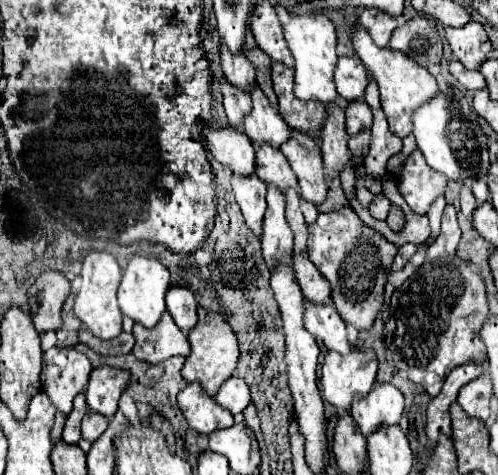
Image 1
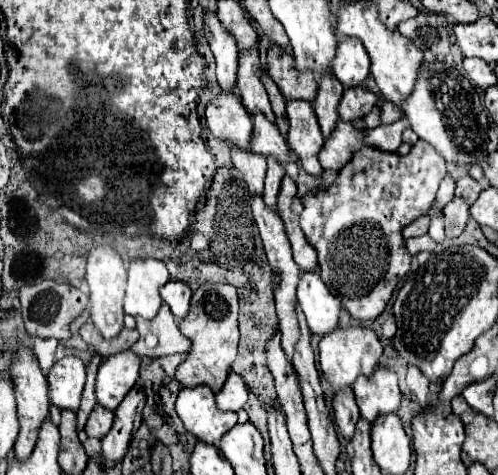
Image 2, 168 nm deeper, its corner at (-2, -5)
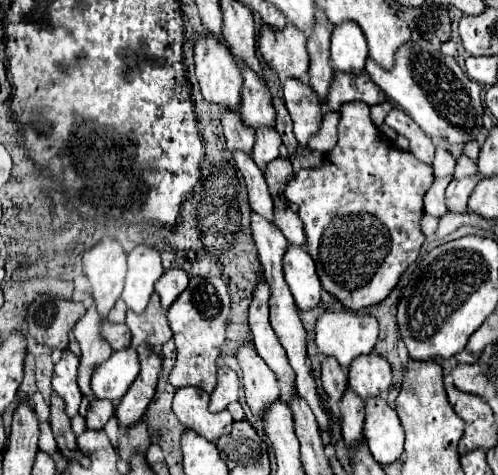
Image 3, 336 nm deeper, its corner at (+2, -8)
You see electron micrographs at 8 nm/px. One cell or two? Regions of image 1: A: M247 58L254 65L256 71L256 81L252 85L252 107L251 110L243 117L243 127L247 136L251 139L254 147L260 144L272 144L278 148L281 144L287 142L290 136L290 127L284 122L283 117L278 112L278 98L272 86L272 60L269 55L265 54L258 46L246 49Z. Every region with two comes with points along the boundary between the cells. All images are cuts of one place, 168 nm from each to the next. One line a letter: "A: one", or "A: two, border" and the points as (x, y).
A: two, border (253, 83), (263, 91), (268, 101), (277, 109)

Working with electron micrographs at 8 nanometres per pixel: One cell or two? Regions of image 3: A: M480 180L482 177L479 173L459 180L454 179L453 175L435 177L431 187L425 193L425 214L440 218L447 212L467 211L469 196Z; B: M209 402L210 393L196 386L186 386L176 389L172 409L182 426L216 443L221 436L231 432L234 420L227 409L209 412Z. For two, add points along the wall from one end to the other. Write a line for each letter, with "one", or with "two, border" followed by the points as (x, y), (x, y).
A: two, border (454, 179), (447, 185), (444, 193), (445, 205), (448, 211)
B: one

